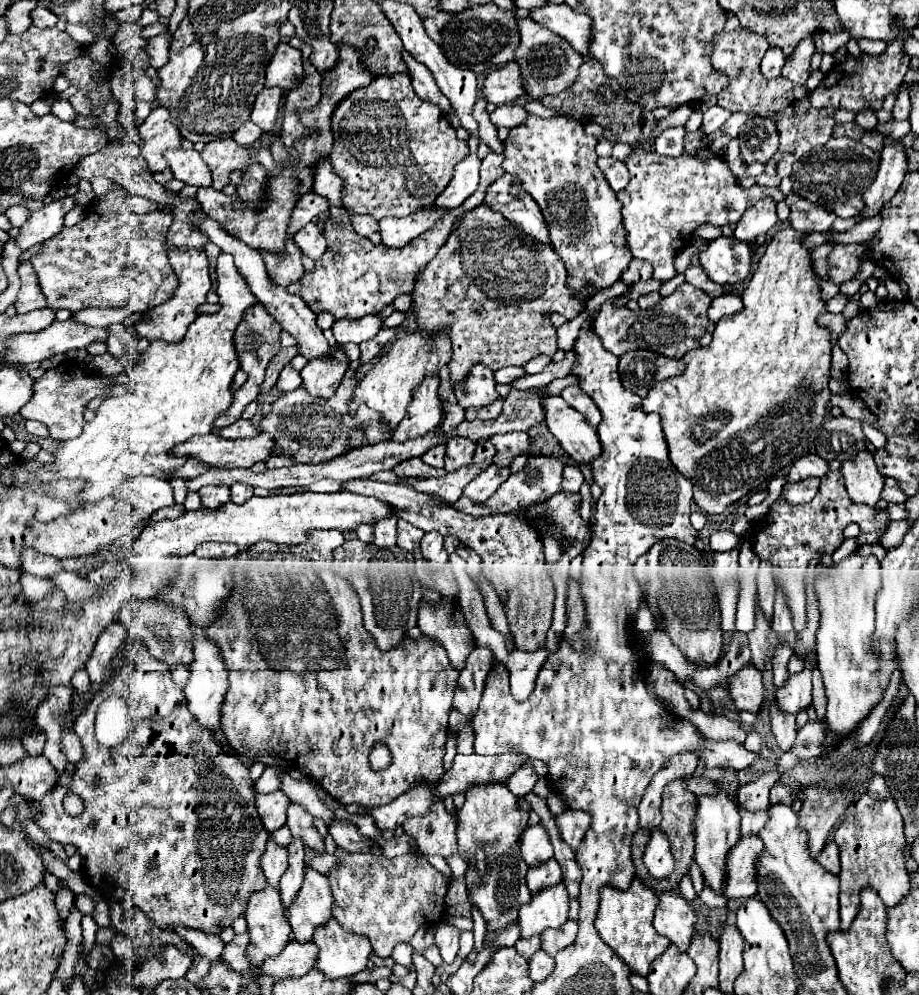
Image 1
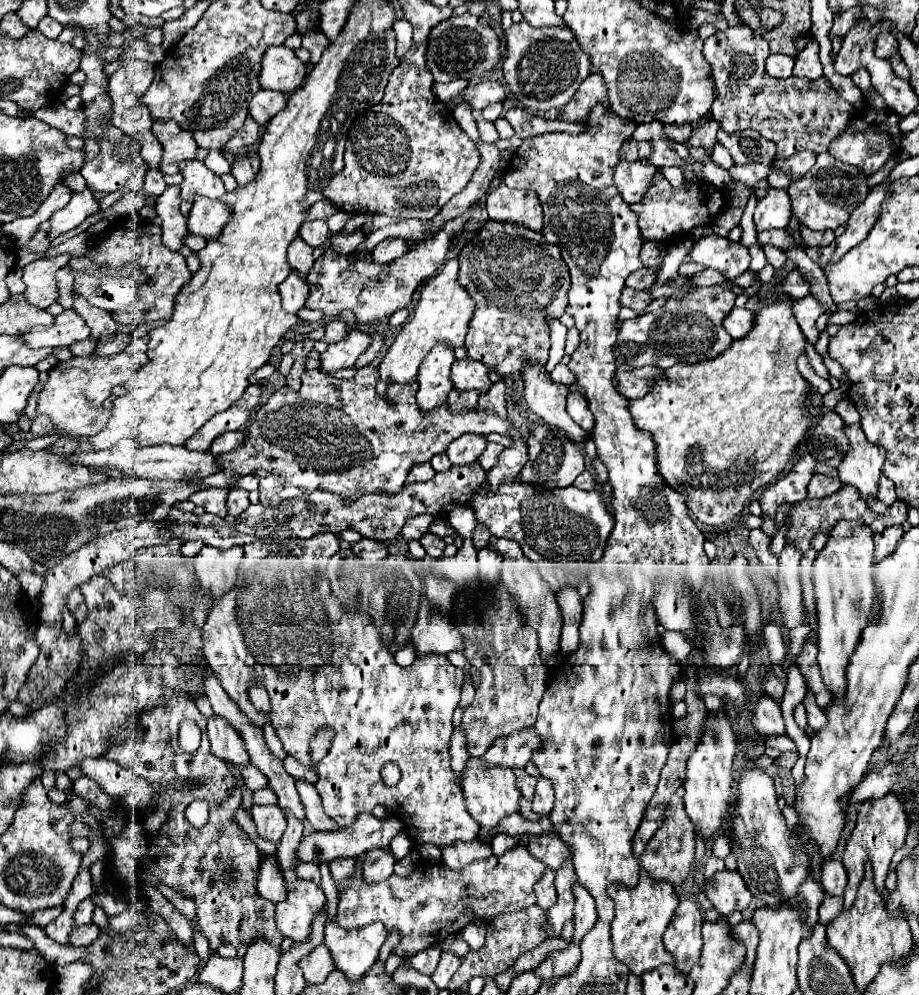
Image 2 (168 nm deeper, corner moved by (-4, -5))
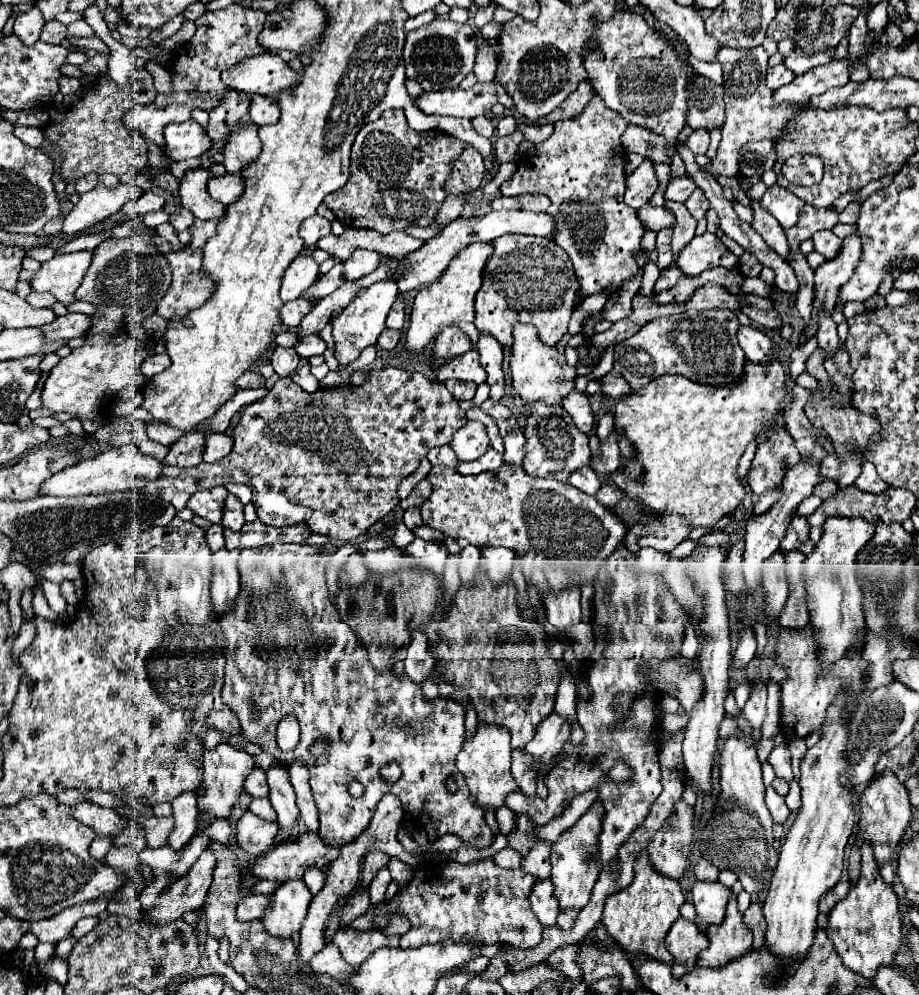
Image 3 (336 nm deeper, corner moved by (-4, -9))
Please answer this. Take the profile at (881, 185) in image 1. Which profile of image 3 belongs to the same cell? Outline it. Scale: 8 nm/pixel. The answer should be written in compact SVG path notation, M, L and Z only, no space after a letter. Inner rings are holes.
M855 233L843 241L839 257L825 261L821 267L815 269L813 317L811 317L811 323L807 323L805 331L801 333L799 345L805 345L813 335L817 335L821 311L833 315L837 297L839 297L839 285L843 285L843 283L847 283L847 279L851 279L853 269L859 263L859 257L861 257L861 241L859 241L859 235Z

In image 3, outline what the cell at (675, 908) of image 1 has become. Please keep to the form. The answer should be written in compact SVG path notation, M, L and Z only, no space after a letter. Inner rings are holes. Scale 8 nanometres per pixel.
M685 919L675 921L667 935L667 949L675 957L673 975L683 977L687 971L693 971L697 963L697 955L707 947L709 947L709 939L703 933L699 935L695 923Z

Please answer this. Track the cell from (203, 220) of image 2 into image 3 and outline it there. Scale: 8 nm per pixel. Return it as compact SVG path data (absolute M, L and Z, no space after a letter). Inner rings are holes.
M225 173L221 177L213 177L209 181L209 195L223 205L231 205L243 195L243 175L241 173Z

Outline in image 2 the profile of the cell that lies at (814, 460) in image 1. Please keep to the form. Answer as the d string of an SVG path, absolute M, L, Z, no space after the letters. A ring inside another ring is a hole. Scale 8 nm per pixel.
M803 455L791 467L789 473L785 473L775 483L771 483L767 489L761 491L761 495L759 495L759 503L763 509L761 531L767 537L775 537L779 531L777 519L775 519L777 507L783 503L797 503L807 497L807 483L813 477L815 465L817 465L817 461L811 455Z

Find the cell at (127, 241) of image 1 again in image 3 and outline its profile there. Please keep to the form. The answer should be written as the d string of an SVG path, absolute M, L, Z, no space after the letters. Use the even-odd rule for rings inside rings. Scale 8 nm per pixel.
M155 237L155 245L159 247L159 251L163 251L167 255L167 261L171 263L173 269L173 283L169 293L161 299L161 303L157 305L157 315L161 315L163 319L173 319L175 315L179 315L183 319L183 315L187 315L187 311L207 303L207 297L211 297L211 291L215 291L215 283L211 283L211 279L207 279L203 275L203 267L201 267L201 259L203 259L203 251L201 249L191 249L185 247L181 251L171 251L169 243L163 241L161 237Z

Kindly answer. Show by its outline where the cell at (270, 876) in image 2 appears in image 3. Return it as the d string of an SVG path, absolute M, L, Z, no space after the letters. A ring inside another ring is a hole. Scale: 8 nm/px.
M245 895L241 899L241 905L237 905L237 919L239 921L251 921L261 919L263 911L269 907L269 895Z

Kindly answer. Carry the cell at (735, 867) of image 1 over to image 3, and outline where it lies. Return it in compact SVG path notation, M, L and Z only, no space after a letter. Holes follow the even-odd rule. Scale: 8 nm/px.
M719 881L695 883L695 887L691 889L691 899L697 911L697 927L701 933L705 933L707 927L719 925L723 921L729 895L731 895L731 889L721 885Z

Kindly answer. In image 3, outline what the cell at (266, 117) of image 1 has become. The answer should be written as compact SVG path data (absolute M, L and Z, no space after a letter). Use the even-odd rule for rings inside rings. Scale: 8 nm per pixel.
M253 95L251 97L251 107L249 107L249 115L251 121L255 125L271 125L279 119L279 105L277 99L273 97L265 97L265 95Z

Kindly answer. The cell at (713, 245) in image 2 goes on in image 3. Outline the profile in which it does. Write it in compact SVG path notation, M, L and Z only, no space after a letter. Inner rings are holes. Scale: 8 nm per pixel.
M715 233L695 235L681 251L675 265L689 277L695 277L707 269L725 267L735 269L739 265L739 257L735 257Z

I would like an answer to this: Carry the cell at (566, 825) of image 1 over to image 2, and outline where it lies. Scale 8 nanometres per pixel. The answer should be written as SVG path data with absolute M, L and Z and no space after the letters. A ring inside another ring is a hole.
M555 833L531 835L529 851L555 871L571 859L571 847L567 847L567 843L563 843L563 839L559 839L559 835L555 835Z

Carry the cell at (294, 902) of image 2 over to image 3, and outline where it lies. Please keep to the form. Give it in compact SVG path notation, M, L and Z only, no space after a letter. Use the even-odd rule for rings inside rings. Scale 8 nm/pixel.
M283 881L271 895L271 903L261 921L273 937L291 937L301 929L311 903L311 893L303 881Z

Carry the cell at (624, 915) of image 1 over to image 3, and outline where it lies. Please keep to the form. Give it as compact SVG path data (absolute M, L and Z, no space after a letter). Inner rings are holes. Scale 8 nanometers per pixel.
M647 849L639 853L635 861L635 877L633 883L607 897L605 911L603 911L603 927L607 927L607 933L627 951L631 953L643 953L653 959L659 959L667 965L673 965L673 955L665 947L665 935L671 929L671 925L679 919L679 907L685 903L685 895L681 893L681 887L675 879L669 879L655 871L655 867L649 861Z

